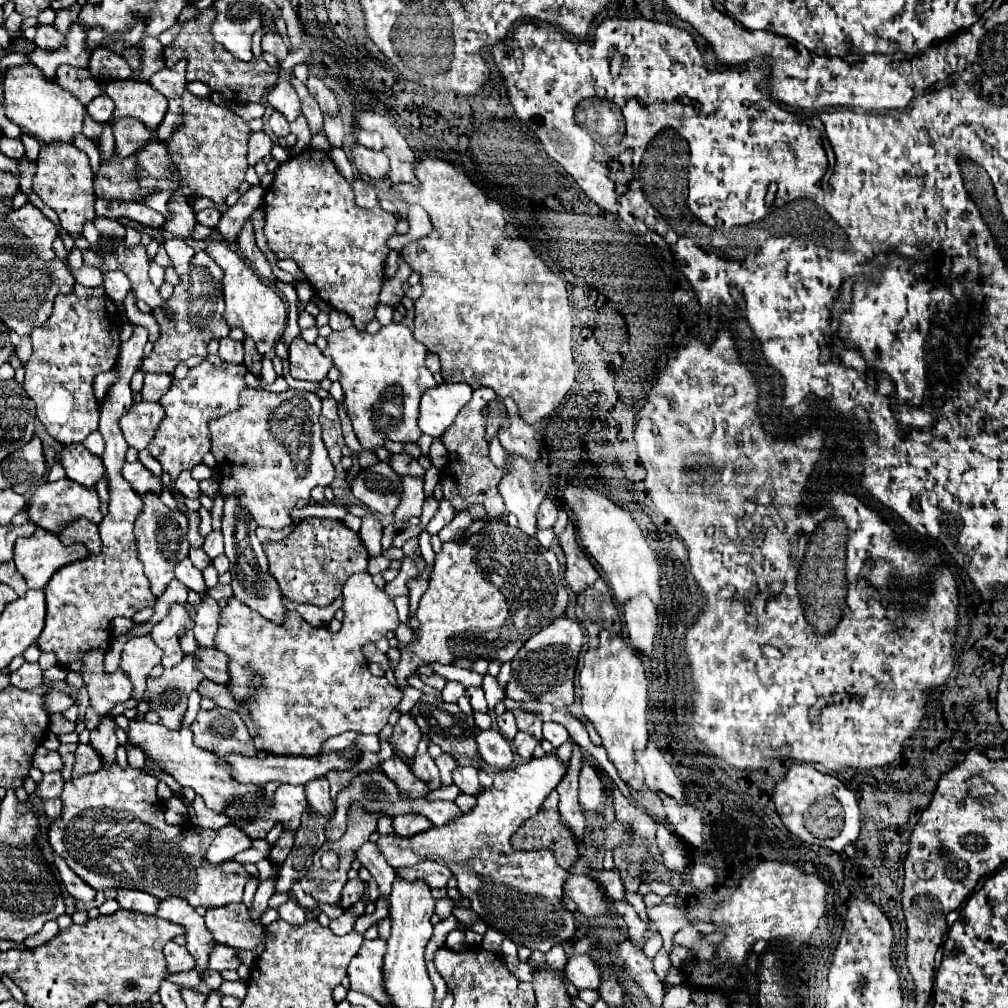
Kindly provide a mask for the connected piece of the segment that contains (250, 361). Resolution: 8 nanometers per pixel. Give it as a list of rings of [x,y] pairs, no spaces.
[[[245,337],[245,365],[247,365],[247,369],[249,371],[253,371],[253,373],[257,373],[259,369],[261,369],[261,359],[263,359],[263,355],[253,347],[253,339],[249,339],[249,337]]]

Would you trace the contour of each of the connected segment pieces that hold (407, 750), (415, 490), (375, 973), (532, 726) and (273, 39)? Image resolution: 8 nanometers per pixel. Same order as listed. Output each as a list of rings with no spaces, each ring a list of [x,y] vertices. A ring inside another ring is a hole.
[[[405,713],[401,715],[401,719],[397,721],[397,725],[393,727],[393,739],[395,739],[395,749],[405,753],[405,755],[415,755],[417,751],[417,743],[421,739],[421,731],[413,719],[413,715]]]
[[[403,477],[403,495],[401,495],[399,507],[395,509],[395,531],[401,533],[405,527],[401,527],[401,523],[405,523],[411,517],[421,517],[423,511],[423,501],[425,501],[425,493],[423,493],[423,479],[419,477]]]
[[[363,941],[359,953],[349,963],[349,979],[351,989],[365,993],[379,1001],[381,1005],[389,1003],[389,997],[383,989],[383,955],[385,955],[385,941]]]
[[[507,699],[505,705],[507,705],[507,709],[513,711],[513,715],[515,715],[515,719],[517,719],[517,727],[519,727],[521,731],[533,733],[537,739],[541,739],[541,725],[543,725],[543,721],[541,721],[541,717],[539,717],[537,713],[525,711],[519,703],[515,703],[515,701],[511,701],[511,699]]]
[[[265,33],[261,47],[263,47],[263,51],[275,55],[277,59],[285,59],[289,53],[289,49],[287,49],[287,45],[279,33]]]

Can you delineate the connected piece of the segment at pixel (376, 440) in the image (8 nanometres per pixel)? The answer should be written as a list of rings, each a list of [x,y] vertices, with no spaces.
[[[391,323],[381,327],[377,335],[359,333],[355,327],[333,331],[327,337],[327,349],[323,354],[329,355],[339,369],[339,383],[345,393],[343,403],[361,447],[375,453],[375,449],[385,447],[385,441],[417,443],[423,435],[417,425],[419,399],[425,387],[435,387],[437,383],[425,367],[427,349],[415,341],[405,325]]]

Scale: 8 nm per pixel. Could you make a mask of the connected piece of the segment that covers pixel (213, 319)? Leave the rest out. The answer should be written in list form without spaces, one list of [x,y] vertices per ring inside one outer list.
[[[199,251],[195,253],[191,261],[191,271],[181,277],[181,283],[175,287],[171,299],[167,301],[169,307],[175,313],[175,319],[169,321],[161,313],[157,315],[157,321],[161,325],[161,337],[153,345],[153,353],[143,359],[143,373],[167,373],[171,375],[173,369],[181,363],[187,361],[191,355],[207,355],[207,343],[211,339],[223,339],[229,335],[231,327],[223,319],[223,295],[221,295],[221,277],[223,271],[217,267],[217,263],[205,253]]]

